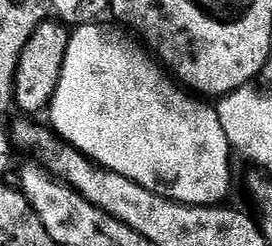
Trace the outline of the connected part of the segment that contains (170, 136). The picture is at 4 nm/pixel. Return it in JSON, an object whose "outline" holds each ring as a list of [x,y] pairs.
{"outline":[[[91,23],[79,25],[71,32],[70,42],[68,43],[68,55],[64,55],[64,67],[60,75],[60,83],[56,87],[56,95],[51,99],[48,110],[48,116],[50,116],[51,121],[49,121],[49,124],[54,132],[63,141],[79,149],[94,164],[101,165],[103,169],[116,171],[120,175],[140,183],[140,187],[144,187],[153,193],[158,193],[161,197],[166,197],[170,201],[179,201],[181,205],[208,205],[211,207],[225,202],[222,200],[230,193],[230,157],[232,158],[232,150],[219,130],[217,108],[213,104],[191,95],[185,88],[175,84],[164,72],[163,66],[133,36],[127,35],[117,28],[114,29],[105,29],[102,23]]]}

